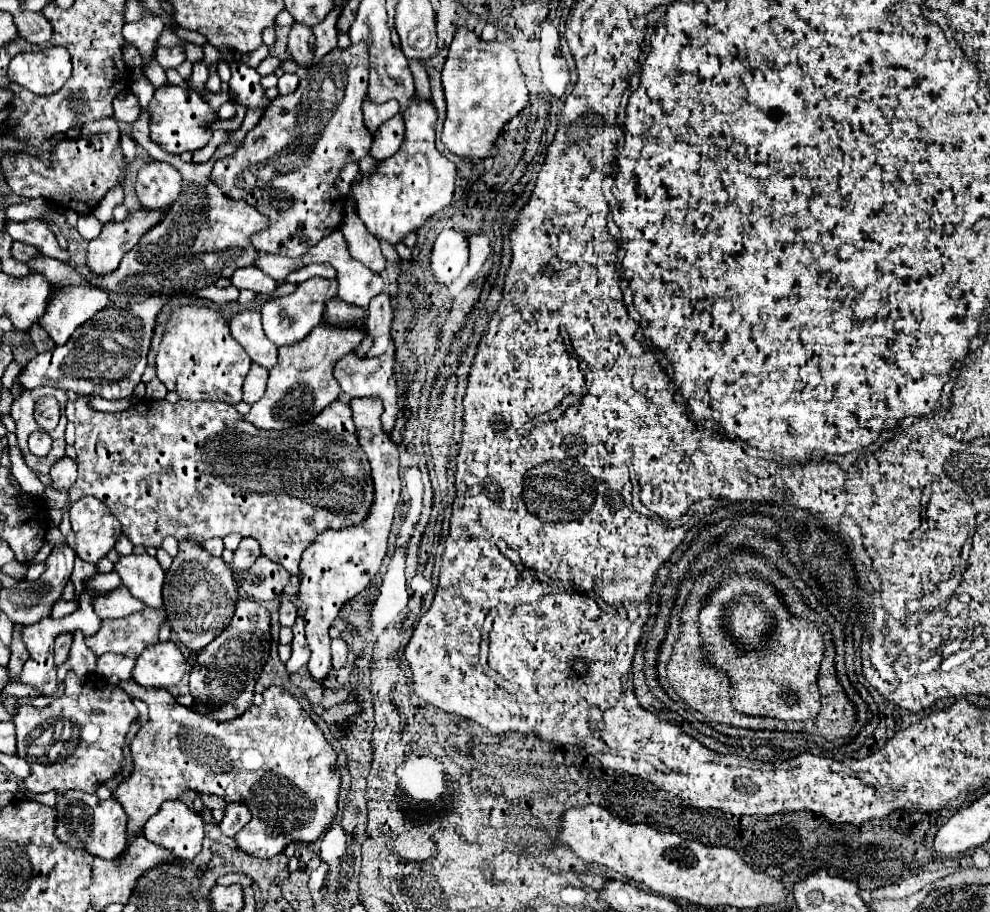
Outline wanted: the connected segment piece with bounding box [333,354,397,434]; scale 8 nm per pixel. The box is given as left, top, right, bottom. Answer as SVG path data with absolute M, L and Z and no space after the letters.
M347 354L337 362L337 370L333 374L337 374L337 382L349 398L379 398L383 402L381 424L383 430L389 434L397 418L397 386L393 378L393 356L383 354L379 358L357 358L355 354Z

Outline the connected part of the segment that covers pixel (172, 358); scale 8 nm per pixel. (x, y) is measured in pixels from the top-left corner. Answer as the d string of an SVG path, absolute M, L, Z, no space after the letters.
M183 306L173 312L157 354L157 376L167 390L177 392L183 400L237 404L249 366L251 358L247 358L247 352L233 340L229 324L219 312L199 306Z

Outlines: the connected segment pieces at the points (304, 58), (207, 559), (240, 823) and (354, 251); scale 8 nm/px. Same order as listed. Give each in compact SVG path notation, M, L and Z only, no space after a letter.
M297 22L293 24L291 32L289 32L289 52L293 56L293 60L299 66L311 66L313 62L313 32L307 30L307 26L299 26Z
M179 542L179 554L173 558L171 570L163 584L163 606L169 626L177 632L181 644L191 652L199 652L217 638L231 622L235 602L239 600L231 568L223 558L211 556L199 542Z
M231 804L225 808L225 818L221 820L219 828L225 836L233 838L247 822L251 820L251 812L243 804Z
M351 200L345 204L343 226L339 230L347 238L349 254L355 260L365 264L373 272L381 272L385 268L385 256L381 254L379 240L375 240L375 238L371 238L371 234L367 234L367 228L363 226L363 222L359 222L359 216L357 216Z

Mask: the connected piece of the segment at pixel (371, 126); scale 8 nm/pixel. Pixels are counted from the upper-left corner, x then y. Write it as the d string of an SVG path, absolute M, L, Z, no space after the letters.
M365 98L363 102L363 116L367 122L367 130L371 130L371 134L377 132L377 128L387 122L389 118L393 118L395 114L399 114L399 102L397 100L389 100L385 104L375 104L369 98Z

